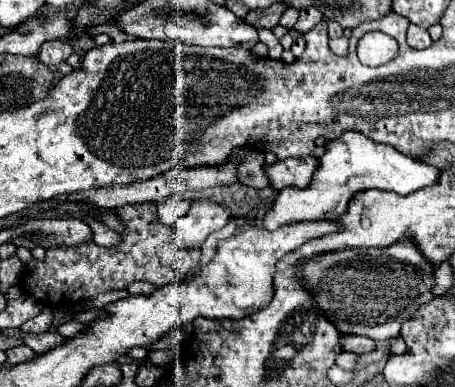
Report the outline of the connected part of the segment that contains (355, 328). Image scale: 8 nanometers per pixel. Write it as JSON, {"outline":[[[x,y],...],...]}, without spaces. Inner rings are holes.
{"outline":[[[411,235],[389,247],[343,249],[301,259],[295,271],[323,315],[345,335],[365,335],[375,341],[393,339],[403,321],[413,319],[419,307],[435,299],[435,265],[423,257]]]}

